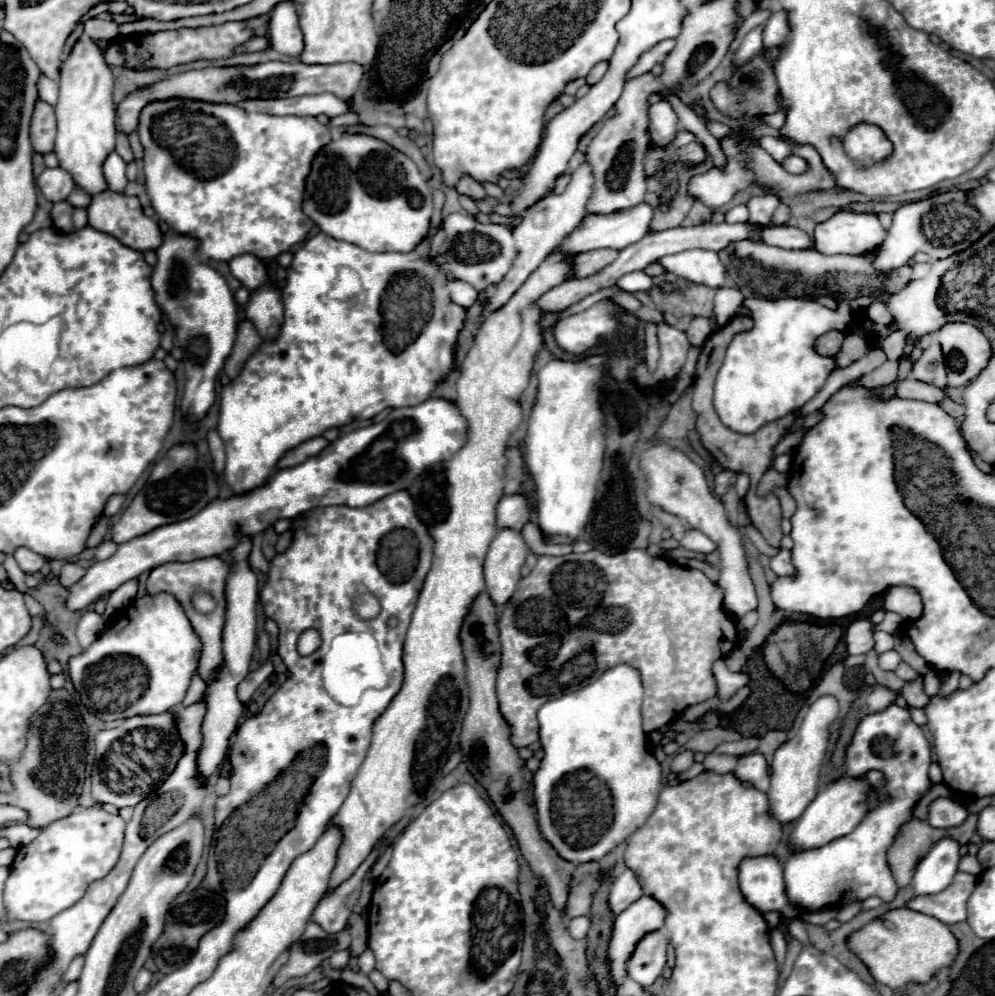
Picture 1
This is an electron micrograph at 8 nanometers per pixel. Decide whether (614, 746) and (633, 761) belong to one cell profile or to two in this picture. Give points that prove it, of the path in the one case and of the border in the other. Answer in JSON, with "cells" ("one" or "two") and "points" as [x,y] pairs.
{"cells":"one","points":[[626,754]]}

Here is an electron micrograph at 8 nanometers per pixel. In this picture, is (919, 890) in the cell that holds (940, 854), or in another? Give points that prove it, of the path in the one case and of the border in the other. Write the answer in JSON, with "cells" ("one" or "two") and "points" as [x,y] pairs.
{"cells":"one","points":[[934,859]]}

